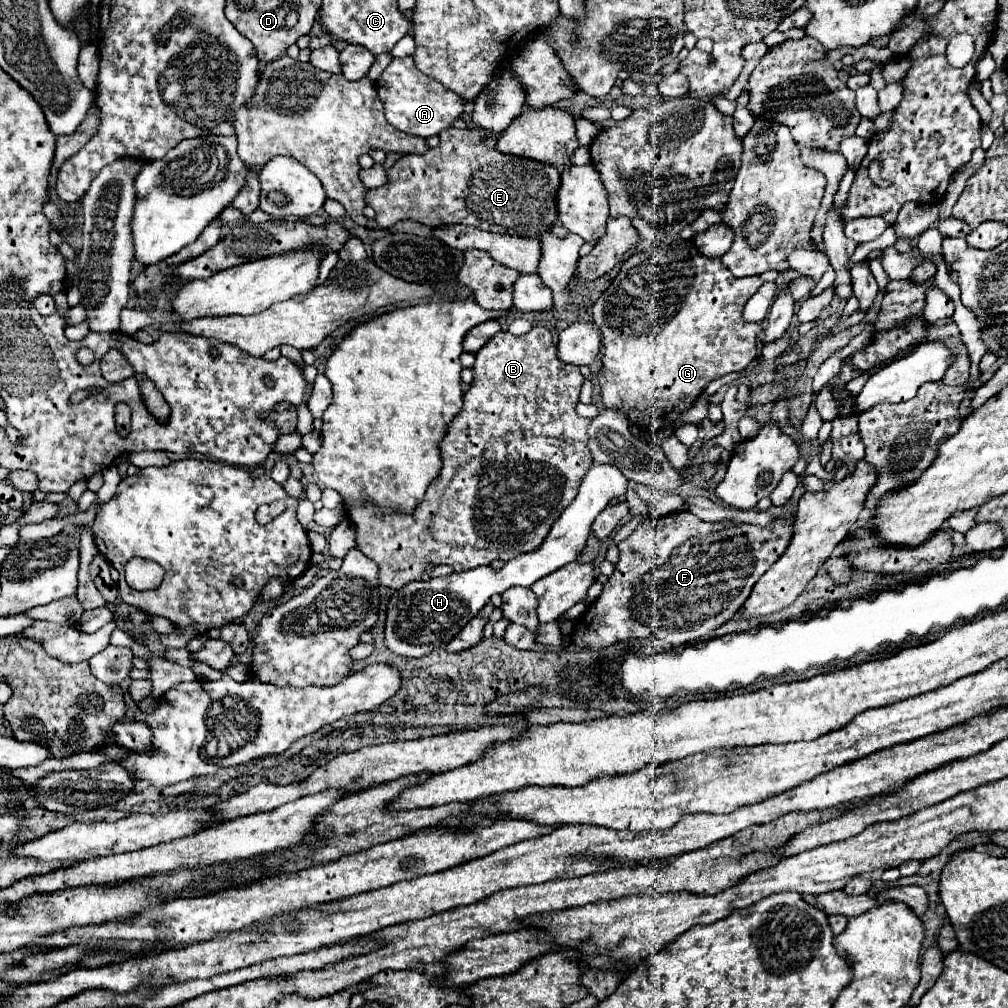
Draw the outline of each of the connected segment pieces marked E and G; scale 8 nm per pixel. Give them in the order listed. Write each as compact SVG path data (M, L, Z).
M447 128L439 134L439 138L441 144L437 148L431 148L425 154L407 154L397 160L387 170L387 182L381 188L365 192L365 202L373 206L375 220L381 228L389 228L395 222L409 218L429 228L437 228L443 224L463 224L487 232L505 232L527 238L539 238L543 232L551 230L557 220L555 198L561 184L559 170L527 158L513 158L497 152L497 138L493 138L493 142L481 142L481 130Z
M679 240L675 244L669 246L657 246L651 248L647 252L635 254L629 260L625 260L621 264L621 270L617 274L617 278L611 282L611 286L601 294L601 298L593 304L593 322L599 326L601 330L601 338L603 338L603 366L597 374L597 386L599 386L599 398L603 408L611 408L611 410L619 410L627 416L629 426L637 426L637 428L650 429L652 433L657 433L662 429L672 426L674 420L677 419L679 414L687 412L695 400L699 398L699 394L707 388L709 382L731 374L731 372L741 372L747 368L747 364L751 360L755 360L757 356L757 336L763 330L761 324L751 324L743 320L743 308L747 304L747 300L761 288L763 280L759 276L749 276L749 278L733 278L729 274L729 270L725 270L725 266L721 264L719 258L705 258L701 254L697 254L693 240Z

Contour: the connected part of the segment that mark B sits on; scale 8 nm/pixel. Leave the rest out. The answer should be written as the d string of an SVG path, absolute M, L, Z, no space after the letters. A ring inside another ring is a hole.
M535 326L525 336L513 336L511 332L495 334L477 352L477 360L473 366L473 374L475 374L473 384L469 392L463 396L463 412L453 420L441 444L441 446L453 446L457 454L473 454L473 456L457 470L457 454L441 454L443 470L431 482L425 500L419 504L419 508L413 514L379 516L375 506L365 504L359 508L359 512L363 510L363 514L349 516L349 520L355 526L357 540L361 542L361 546L357 548L379 566L379 578L383 586L399 590L409 582L421 580L429 564L433 566L449 564L453 566L455 572L463 572L477 566L489 566L493 560L507 562L519 554L536 550L542 544L549 534L551 524L577 496L581 478L587 474L591 466L589 448L587 448L587 426L591 420L575 412L585 378L579 374L577 366L563 364L555 356L557 356L557 348L547 328ZM451 546L473 546L481 550L451 548Z

